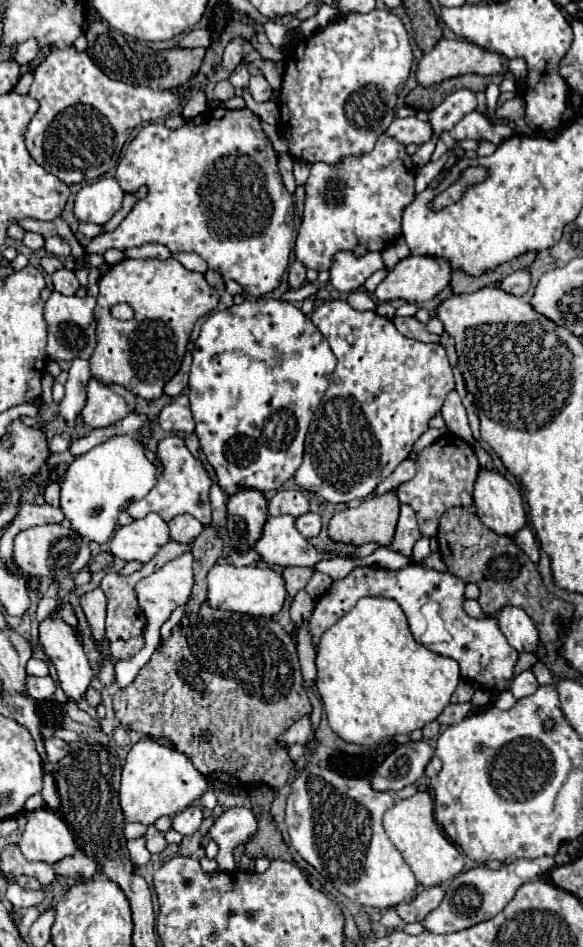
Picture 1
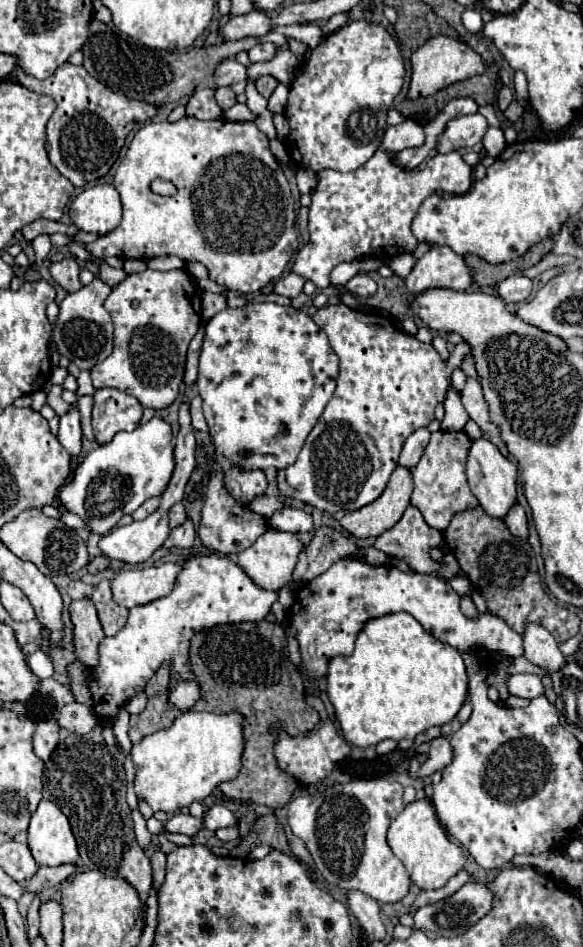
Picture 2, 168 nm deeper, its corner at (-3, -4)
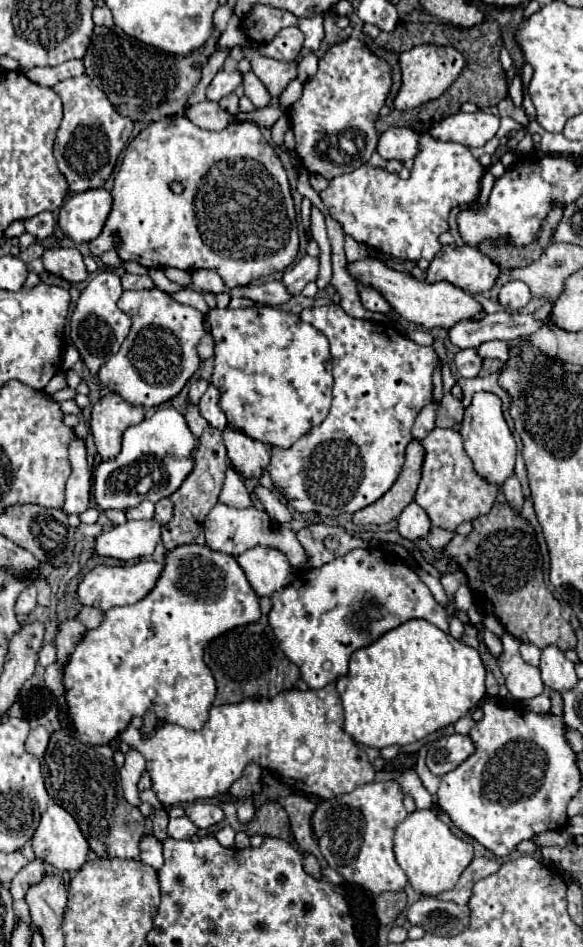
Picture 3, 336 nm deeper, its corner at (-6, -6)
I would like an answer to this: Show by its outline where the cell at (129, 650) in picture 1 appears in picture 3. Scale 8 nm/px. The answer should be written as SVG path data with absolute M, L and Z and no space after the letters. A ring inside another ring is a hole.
M199 543L179 545L167 551L165 567L155 587L135 605L107 609L101 625L85 633L63 667L67 713L75 737L93 747L109 745L123 729L127 729L133 717L143 717L147 711L153 711L159 721L199 731L209 719L209 709L217 689L213 673L203 659L207 643L229 629L255 623L259 617L259 597L235 557Z

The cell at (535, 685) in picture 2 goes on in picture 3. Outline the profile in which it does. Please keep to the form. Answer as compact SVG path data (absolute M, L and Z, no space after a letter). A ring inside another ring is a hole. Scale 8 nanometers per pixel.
M509 633L503 635L501 643L503 643L503 651L497 657L497 663L505 677L505 687L509 689L509 693L515 699L531 699L543 693L545 687L541 681L541 671L539 667L533 667L523 661L519 653L521 643L515 641L515 637L511 637Z

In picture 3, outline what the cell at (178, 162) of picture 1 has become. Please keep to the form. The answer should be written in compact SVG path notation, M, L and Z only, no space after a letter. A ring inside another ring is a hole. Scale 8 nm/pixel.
M175 115L175 117L165 117L163 121L155 121L151 125L147 125L127 147L125 151L125 159L119 167L119 173L115 175L115 185L113 185L113 207L111 213L105 221L105 227L101 231L99 237L95 237L89 243L89 249L95 257L101 257L105 251L113 249L115 245L115 233L121 235L123 245L117 249L117 255L123 261L137 261L139 265L145 265L147 269L167 269L167 267L177 267L183 271L197 271L197 269L213 269L215 273L219 273L219 277L223 279L227 289L239 287L239 285L249 285L261 277L267 277L271 273L277 271L285 271L285 267L289 267L299 251L299 235L297 235L297 221L295 221L295 209L293 209L293 199L289 193L289 181L287 181L287 173L285 167L281 165L281 159L277 157L277 153L273 151L273 147L265 141L263 133L259 131L259 127L251 121L235 121L231 123L227 129L223 131L205 131L199 129L197 125L193 125L191 121L187 121L185 115ZM179 181L183 185L183 193L173 193L171 191L171 183Z

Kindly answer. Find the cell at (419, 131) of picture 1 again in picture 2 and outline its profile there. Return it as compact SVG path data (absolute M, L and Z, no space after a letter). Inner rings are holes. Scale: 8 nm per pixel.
M406 119L400 125L388 127L384 133L384 139L382 139L382 147L388 153L398 153L408 147L420 147L422 143L424 143L424 131L412 119Z

